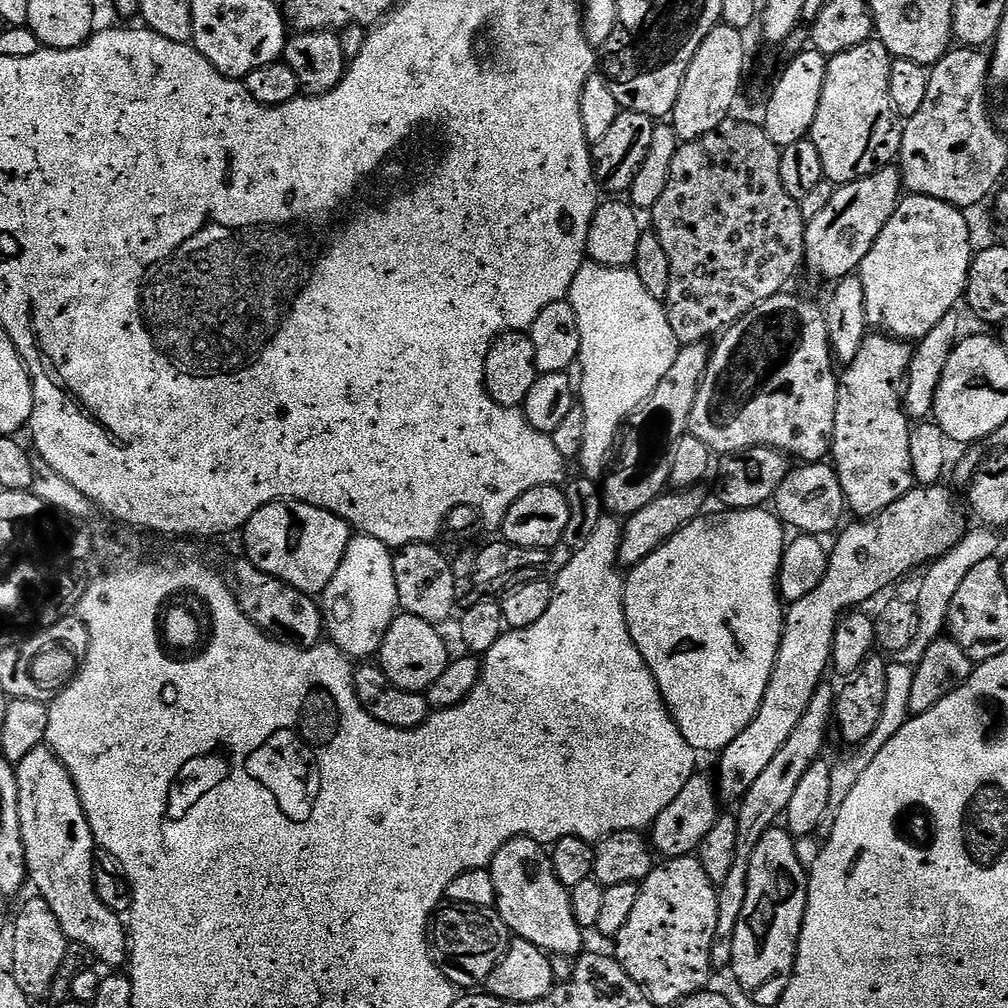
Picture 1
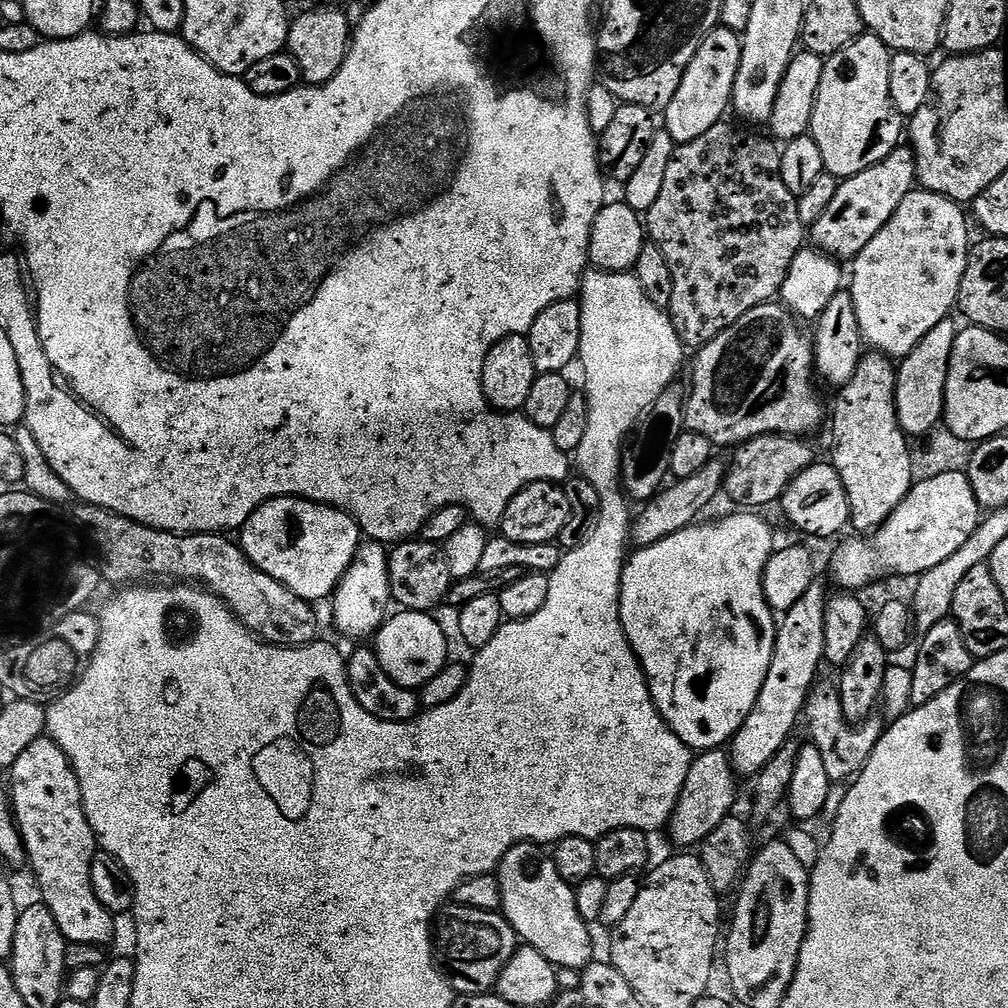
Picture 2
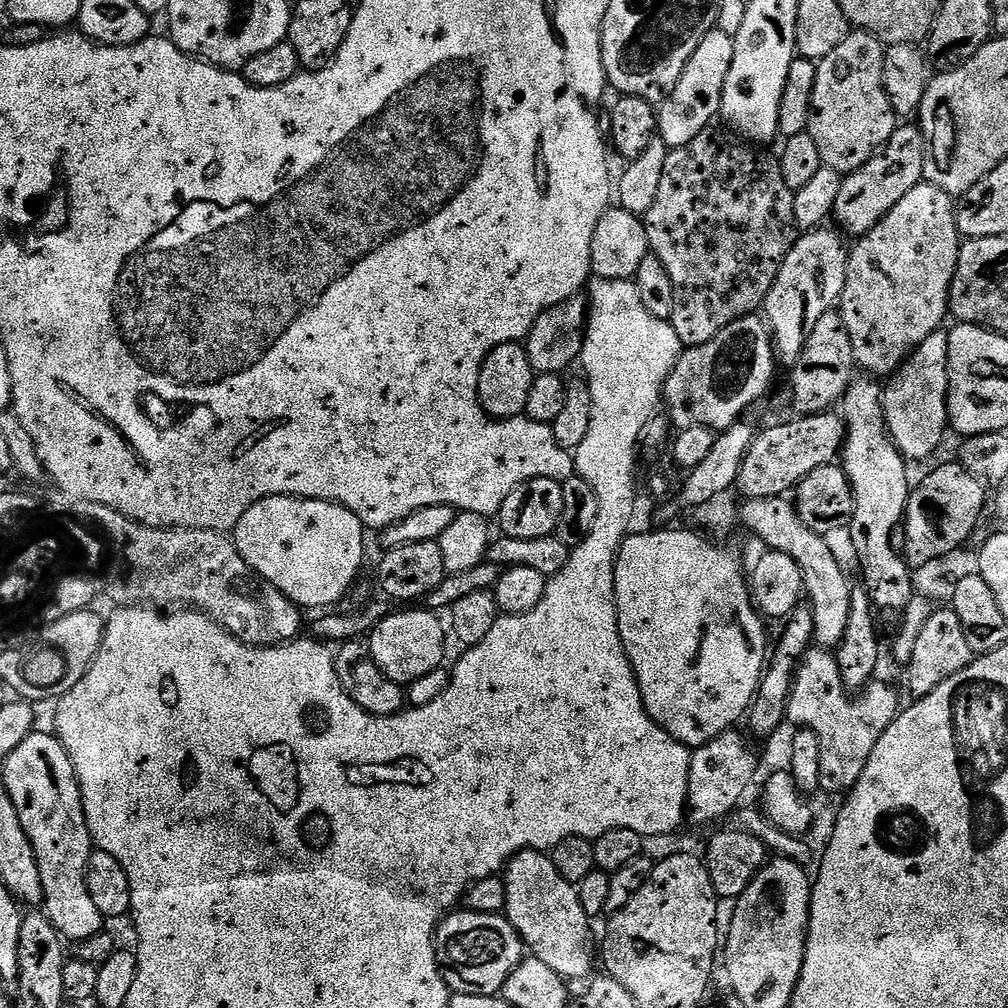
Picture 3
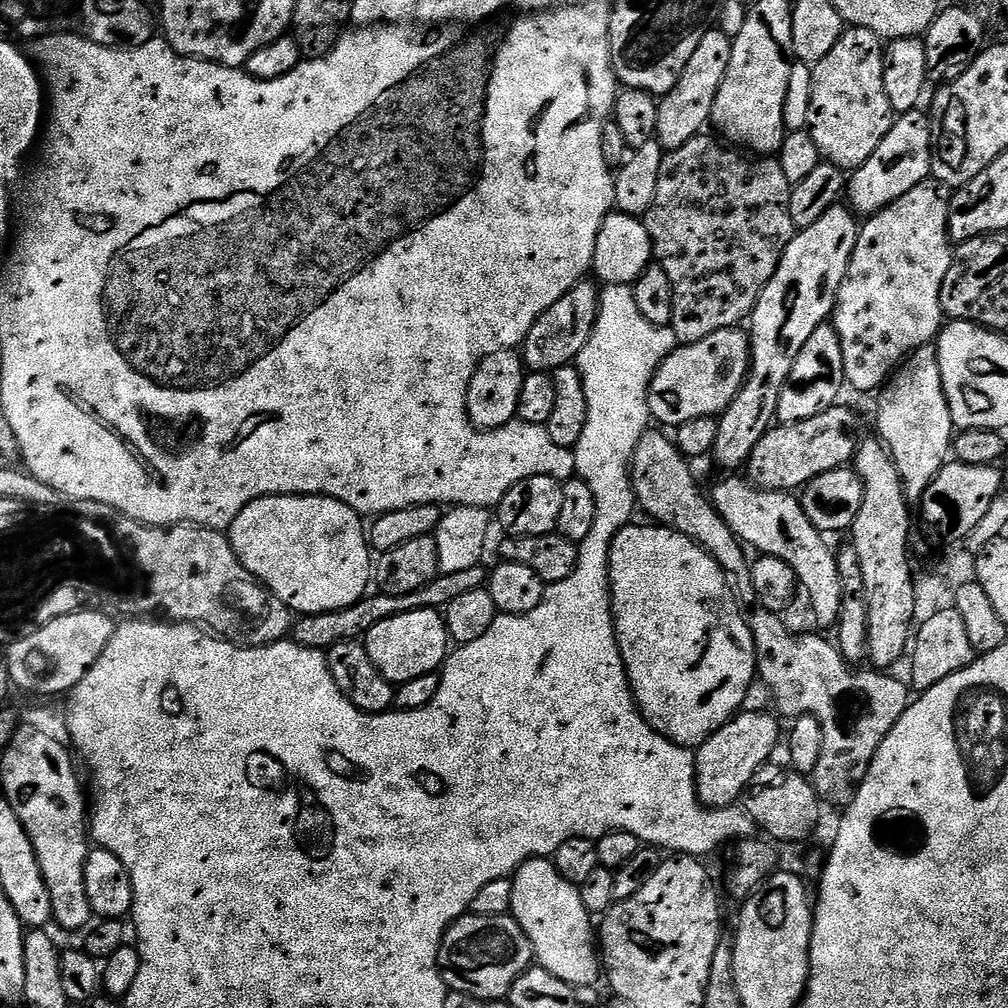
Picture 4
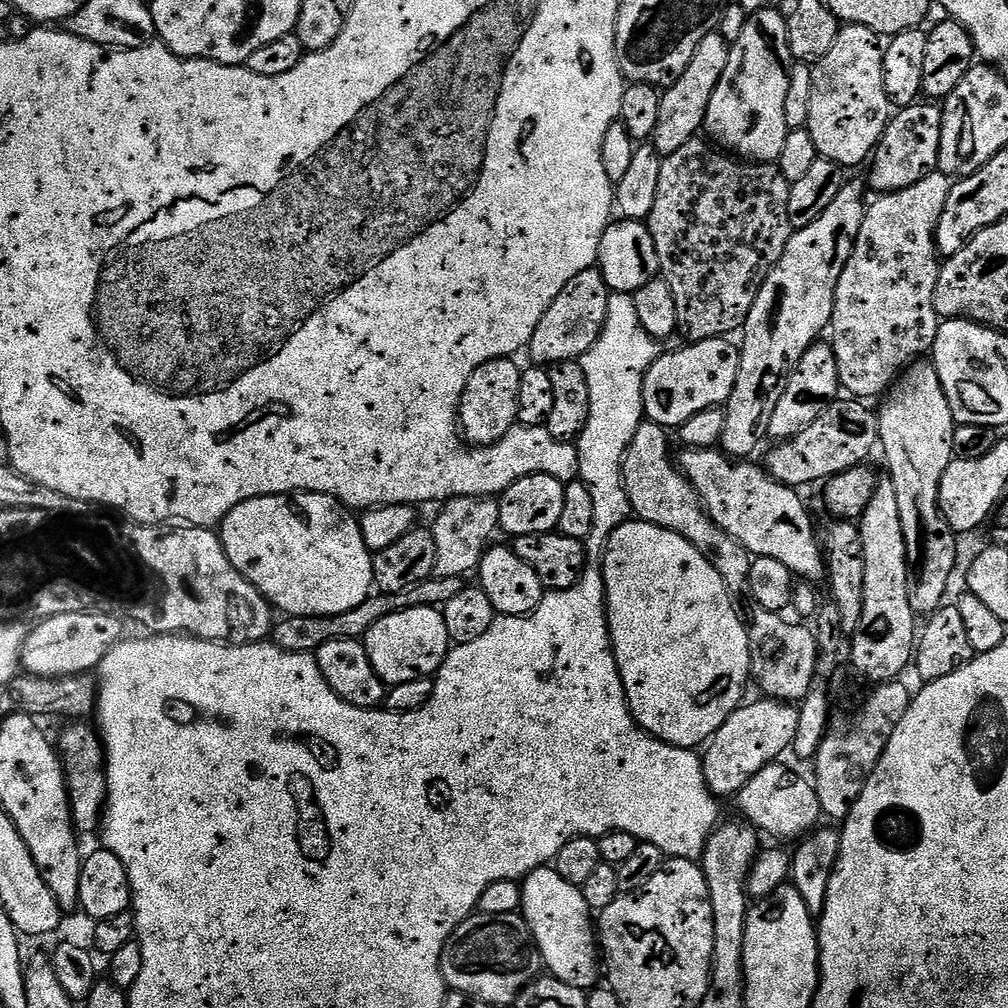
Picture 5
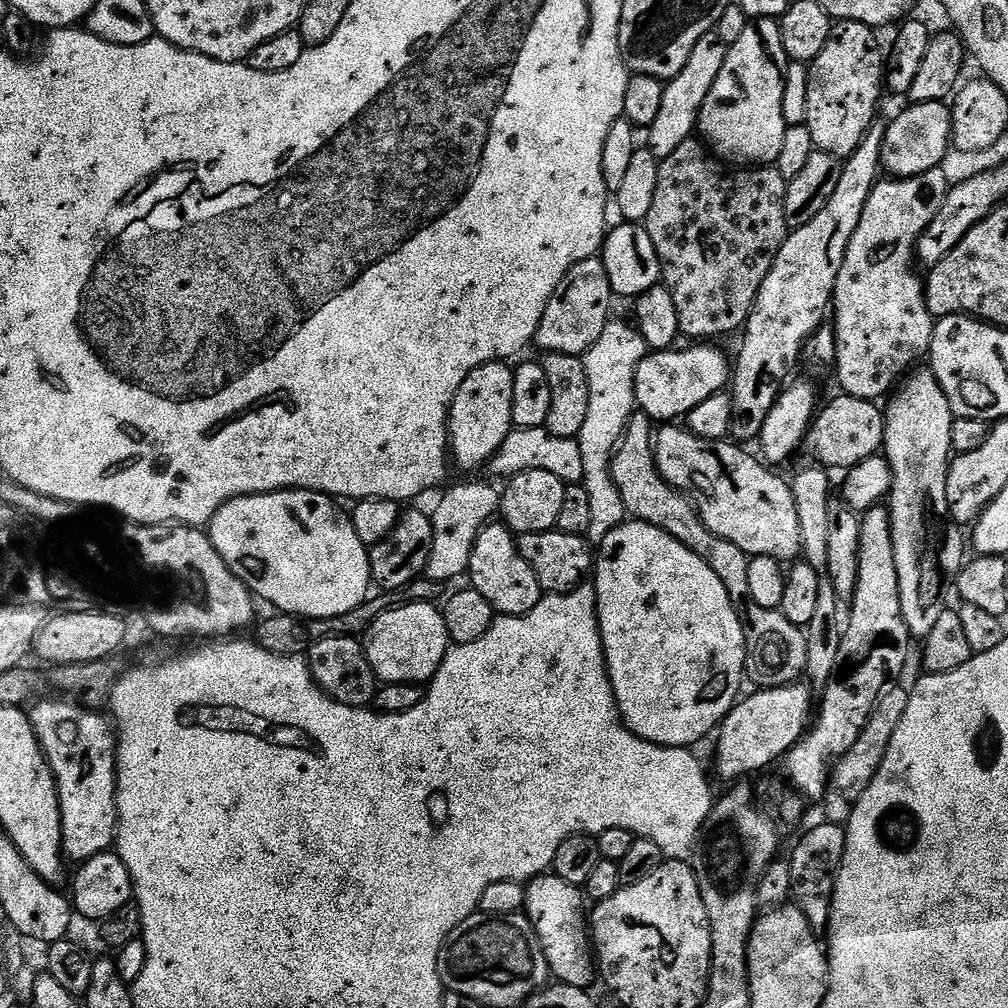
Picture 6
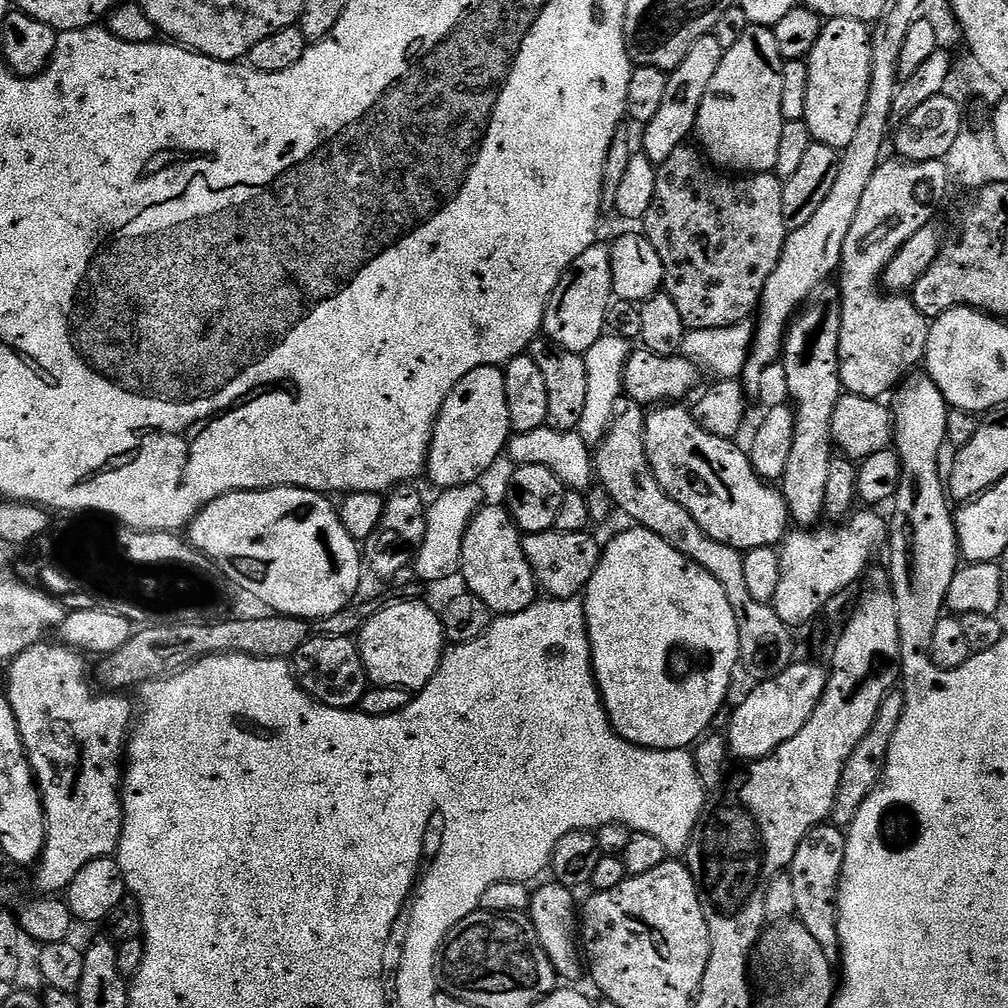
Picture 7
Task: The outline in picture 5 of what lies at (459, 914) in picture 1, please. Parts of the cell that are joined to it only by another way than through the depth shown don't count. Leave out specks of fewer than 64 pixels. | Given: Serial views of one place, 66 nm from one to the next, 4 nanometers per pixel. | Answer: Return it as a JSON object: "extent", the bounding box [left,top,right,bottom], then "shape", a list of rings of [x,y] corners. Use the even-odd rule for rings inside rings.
{"extent":[440,912,542,1006],"shape":[[[515,912],[497,916],[473,914],[456,927],[454,934],[450,934],[442,950],[440,972],[451,991],[471,996],[486,1006],[512,1006],[521,990],[541,975],[542,961],[536,948],[536,939],[523,915]]]}

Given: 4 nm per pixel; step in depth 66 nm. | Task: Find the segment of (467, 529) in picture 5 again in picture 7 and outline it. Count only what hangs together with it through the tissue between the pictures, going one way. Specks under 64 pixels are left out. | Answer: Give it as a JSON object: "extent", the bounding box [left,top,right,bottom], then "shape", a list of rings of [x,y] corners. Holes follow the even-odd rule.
{"extent":[414,483,486,584],"shape":[[[475,483],[445,488],[433,504],[431,501],[427,505],[426,538],[422,538],[422,546],[416,551],[414,561],[417,581],[429,580],[430,583],[436,584],[439,580],[448,580],[452,575],[455,577],[459,573],[462,562],[462,540],[466,538],[470,522],[486,503],[486,497],[480,487],[479,483]]]}

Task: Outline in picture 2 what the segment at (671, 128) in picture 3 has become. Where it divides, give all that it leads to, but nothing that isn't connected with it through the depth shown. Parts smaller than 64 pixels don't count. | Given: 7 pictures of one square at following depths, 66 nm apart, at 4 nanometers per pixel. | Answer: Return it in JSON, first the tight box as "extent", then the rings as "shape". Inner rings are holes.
{"extent":[662,26,742,145],"shape":[[[717,26],[714,30],[710,30],[710,34],[706,34],[706,38],[702,38],[702,46],[698,46],[698,54],[694,54],[694,58],[690,58],[690,66],[686,66],[686,74],[682,78],[682,82],[678,86],[678,94],[674,94],[674,98],[670,102],[670,106],[663,109],[662,116],[665,116],[664,124],[662,120],[663,131],[670,134],[670,138],[675,144],[682,145],[686,142],[694,142],[694,138],[702,138],[702,134],[706,134],[706,130],[710,130],[715,124],[721,123],[725,119],[724,111],[729,111],[732,103],[732,91],[734,90],[734,78],[738,78],[738,66],[742,62],[742,36],[741,33],[730,30],[723,26]]]}

